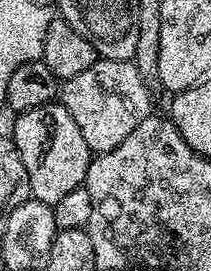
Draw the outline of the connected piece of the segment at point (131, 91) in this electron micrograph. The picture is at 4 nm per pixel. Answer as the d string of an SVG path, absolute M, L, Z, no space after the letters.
M103 58L94 62L92 68L84 68L84 72L61 83L61 104L72 112L72 120L76 120L91 155L118 148L135 131L136 126L152 114L150 90L146 82L147 75L139 72L133 61L117 62Z

